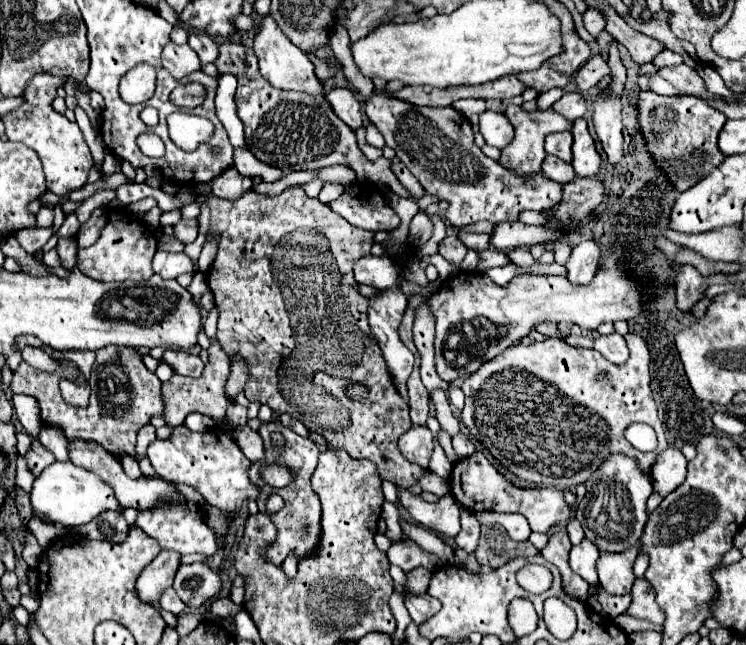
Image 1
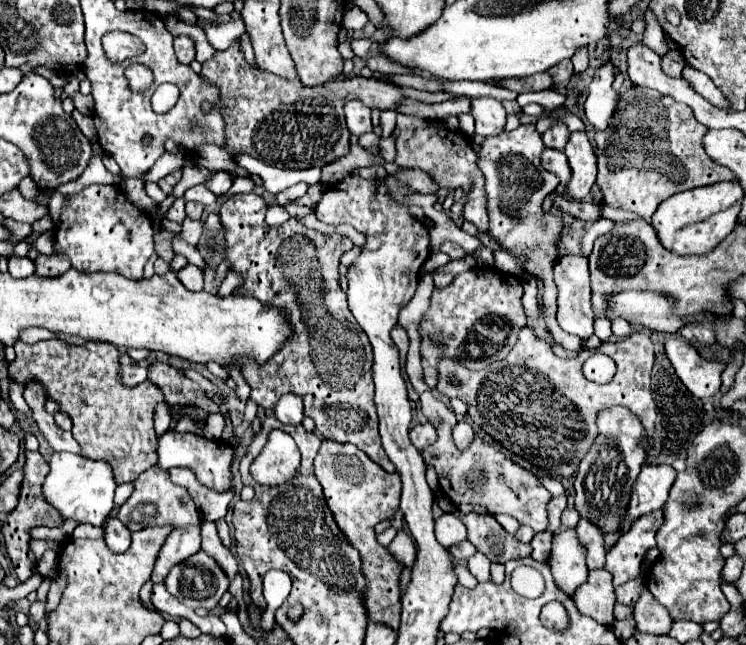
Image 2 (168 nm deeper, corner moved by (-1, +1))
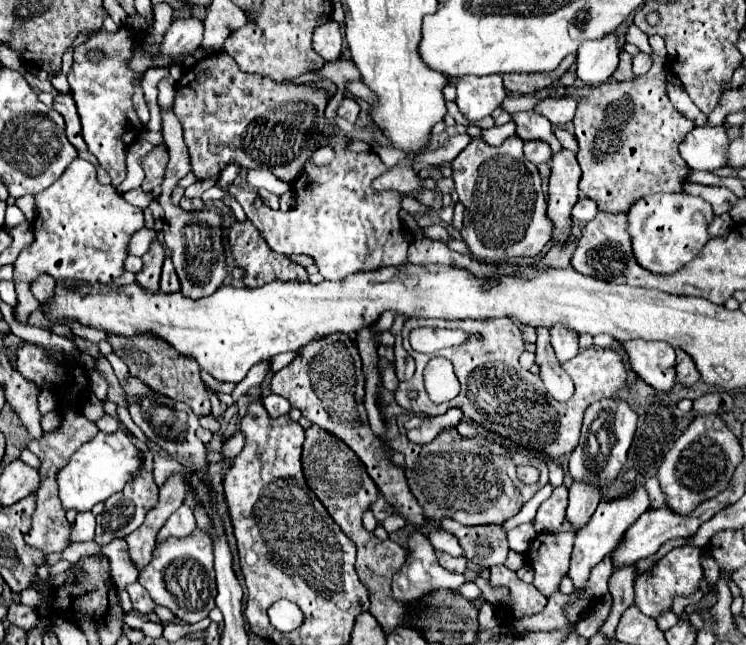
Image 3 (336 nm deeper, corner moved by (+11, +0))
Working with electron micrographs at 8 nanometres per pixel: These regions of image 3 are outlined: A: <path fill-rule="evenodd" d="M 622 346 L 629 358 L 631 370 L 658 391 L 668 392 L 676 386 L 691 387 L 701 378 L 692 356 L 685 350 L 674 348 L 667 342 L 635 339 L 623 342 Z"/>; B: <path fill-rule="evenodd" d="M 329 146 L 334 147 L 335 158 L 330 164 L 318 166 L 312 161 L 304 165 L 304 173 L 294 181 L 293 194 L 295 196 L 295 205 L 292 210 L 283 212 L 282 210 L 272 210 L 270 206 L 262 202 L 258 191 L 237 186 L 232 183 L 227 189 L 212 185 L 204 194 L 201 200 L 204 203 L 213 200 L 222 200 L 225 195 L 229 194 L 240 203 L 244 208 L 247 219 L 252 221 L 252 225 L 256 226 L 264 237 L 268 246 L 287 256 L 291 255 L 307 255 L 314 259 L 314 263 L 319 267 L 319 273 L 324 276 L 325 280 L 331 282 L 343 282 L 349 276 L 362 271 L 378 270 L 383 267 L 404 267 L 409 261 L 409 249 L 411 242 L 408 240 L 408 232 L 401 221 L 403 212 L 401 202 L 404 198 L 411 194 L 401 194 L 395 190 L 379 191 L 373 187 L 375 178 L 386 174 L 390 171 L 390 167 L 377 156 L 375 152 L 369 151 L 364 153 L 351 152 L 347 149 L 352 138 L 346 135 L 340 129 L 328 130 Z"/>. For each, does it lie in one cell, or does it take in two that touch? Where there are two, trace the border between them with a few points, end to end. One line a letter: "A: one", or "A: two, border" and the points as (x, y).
A: two, border (675, 348), (675, 380), (678, 385)
B: one

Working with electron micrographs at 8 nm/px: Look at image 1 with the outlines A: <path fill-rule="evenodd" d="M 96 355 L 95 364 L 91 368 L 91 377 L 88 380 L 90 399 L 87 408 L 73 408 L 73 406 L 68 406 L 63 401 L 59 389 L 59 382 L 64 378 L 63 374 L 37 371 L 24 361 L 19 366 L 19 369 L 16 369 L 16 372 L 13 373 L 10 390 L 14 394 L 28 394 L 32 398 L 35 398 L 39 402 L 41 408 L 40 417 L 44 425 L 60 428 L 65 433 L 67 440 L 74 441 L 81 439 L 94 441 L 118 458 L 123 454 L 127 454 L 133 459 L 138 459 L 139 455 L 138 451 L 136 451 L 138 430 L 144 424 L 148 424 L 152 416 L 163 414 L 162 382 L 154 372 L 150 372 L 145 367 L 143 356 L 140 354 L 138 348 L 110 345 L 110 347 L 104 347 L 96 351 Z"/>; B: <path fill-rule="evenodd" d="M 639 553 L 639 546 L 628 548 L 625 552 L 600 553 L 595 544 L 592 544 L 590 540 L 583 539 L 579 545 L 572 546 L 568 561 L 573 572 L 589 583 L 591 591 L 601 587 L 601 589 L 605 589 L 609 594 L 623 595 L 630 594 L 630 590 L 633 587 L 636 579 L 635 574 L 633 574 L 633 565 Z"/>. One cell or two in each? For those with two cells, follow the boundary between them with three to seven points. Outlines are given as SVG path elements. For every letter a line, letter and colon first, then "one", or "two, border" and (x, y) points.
A: one
B: two, border (600, 553), (595, 562), (597, 580), (600, 586)

